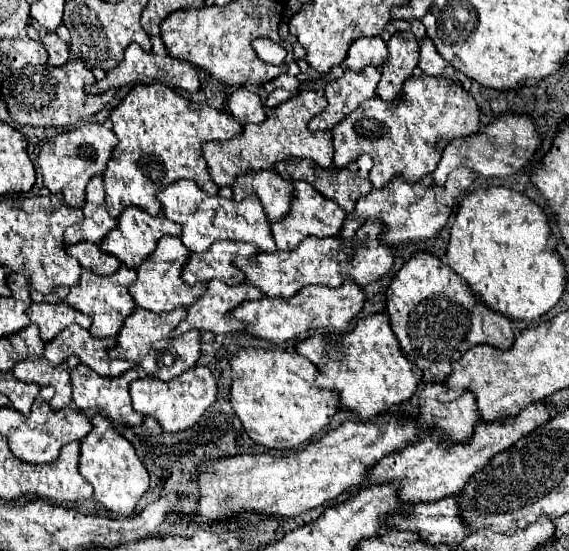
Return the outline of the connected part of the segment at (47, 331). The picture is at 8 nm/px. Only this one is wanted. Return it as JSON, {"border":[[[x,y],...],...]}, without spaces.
{"border":[[[31,303],[27,309],[27,317],[31,319],[31,323],[35,323],[39,327],[41,337],[45,341],[55,339],[63,329],[67,329],[69,325],[75,325],[75,323],[85,329],[91,327],[91,317],[75,311],[67,303],[57,303],[57,305]]]}

